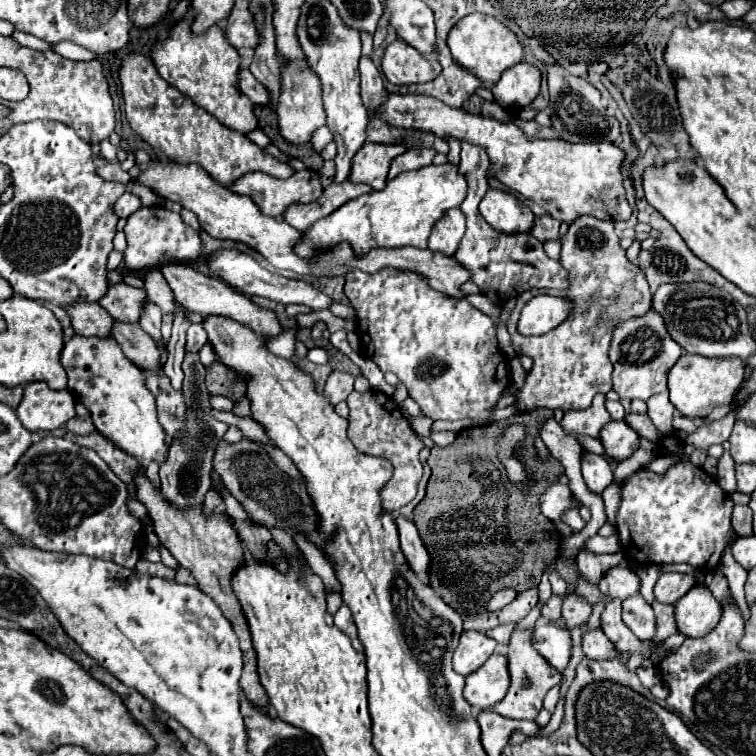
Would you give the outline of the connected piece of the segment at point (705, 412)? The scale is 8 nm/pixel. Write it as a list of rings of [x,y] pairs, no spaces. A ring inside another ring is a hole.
[[[682,355],[668,371],[668,391],[672,405],[686,417],[708,417],[716,407],[730,405],[746,377],[746,363],[736,357],[702,357]]]

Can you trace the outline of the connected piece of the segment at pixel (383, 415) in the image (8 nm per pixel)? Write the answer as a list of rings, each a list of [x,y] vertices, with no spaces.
[[[370,389],[366,393],[352,391],[348,395],[346,403],[350,407],[348,439],[352,441],[352,445],[364,455],[368,453],[368,455],[378,455],[378,457],[388,459],[394,467],[392,479],[380,489],[382,507],[386,511],[396,511],[396,509],[404,507],[406,503],[410,503],[414,499],[418,481],[422,477],[422,463],[418,461],[418,453],[424,449],[424,441],[408,425],[404,413],[394,403],[394,399],[390,399],[388,395],[384,395],[380,391],[374,391],[374,389]]]

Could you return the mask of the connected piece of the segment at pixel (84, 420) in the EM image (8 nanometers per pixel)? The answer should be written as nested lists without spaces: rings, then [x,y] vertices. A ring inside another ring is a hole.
[[[76,401],[76,417],[66,423],[66,429],[70,433],[78,433],[78,435],[94,431],[94,425],[92,425],[92,419],[90,419],[90,411],[80,401]]]

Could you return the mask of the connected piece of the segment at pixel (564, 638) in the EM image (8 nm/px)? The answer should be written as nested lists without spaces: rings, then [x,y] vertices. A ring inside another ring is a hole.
[[[536,625],[534,627],[534,647],[540,655],[556,669],[564,671],[572,657],[572,639],[568,629],[558,625]]]

